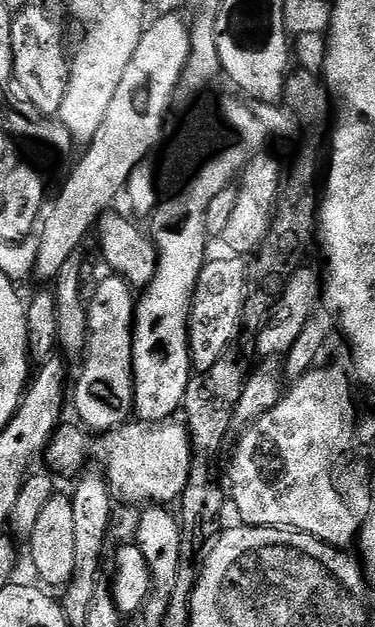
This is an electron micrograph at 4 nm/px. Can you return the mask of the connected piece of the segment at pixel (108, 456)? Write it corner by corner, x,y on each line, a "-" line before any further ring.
170,419
164,423
136,423
137,425
126,423
120,429
112,429
110,433
100,434
94,445
92,441
94,438
80,424
62,424
47,446
47,458
49,457
50,465
48,468
54,474
60,475
62,473
65,477
74,476
73,478
76,478
86,468
86,466
84,467
85,460
94,453
105,464
103,476
109,482
110,493
119,495
119,497
121,493
122,499
129,505
149,507
156,503
161,507
168,506
170,504
168,501
176,502
185,494
193,457
193,446
190,444
188,429
184,424
176,425
175,422
176,420

